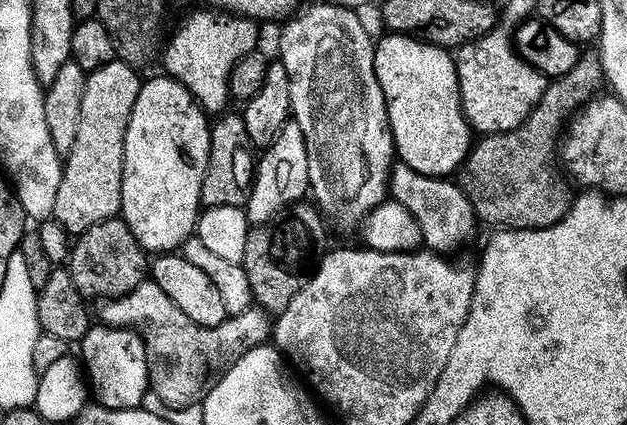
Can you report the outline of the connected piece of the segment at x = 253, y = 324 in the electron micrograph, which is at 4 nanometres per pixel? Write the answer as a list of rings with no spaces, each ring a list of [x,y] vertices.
[[[150,279],[139,280],[128,292],[105,303],[100,311],[101,324],[111,329],[135,329],[140,333],[145,346],[142,361],[148,373],[147,386],[151,394],[154,393],[170,409],[186,409],[201,402],[201,395],[195,393],[195,385],[203,379],[204,367],[223,372],[265,339],[267,342],[270,335],[269,316],[257,305],[247,306],[240,314],[217,324],[205,325],[186,314],[162,283]]]

